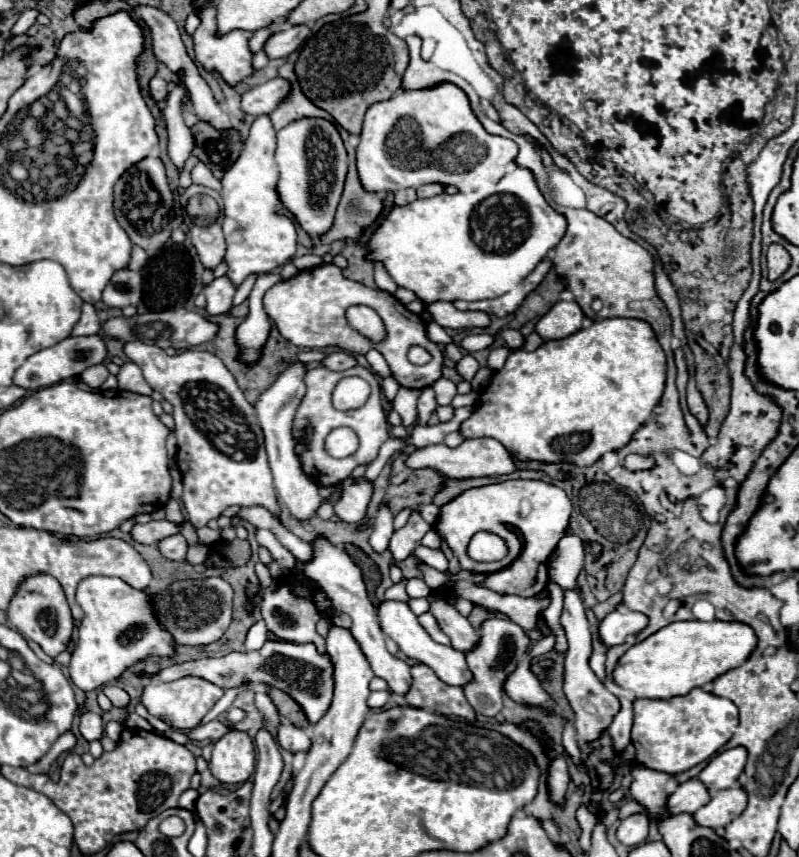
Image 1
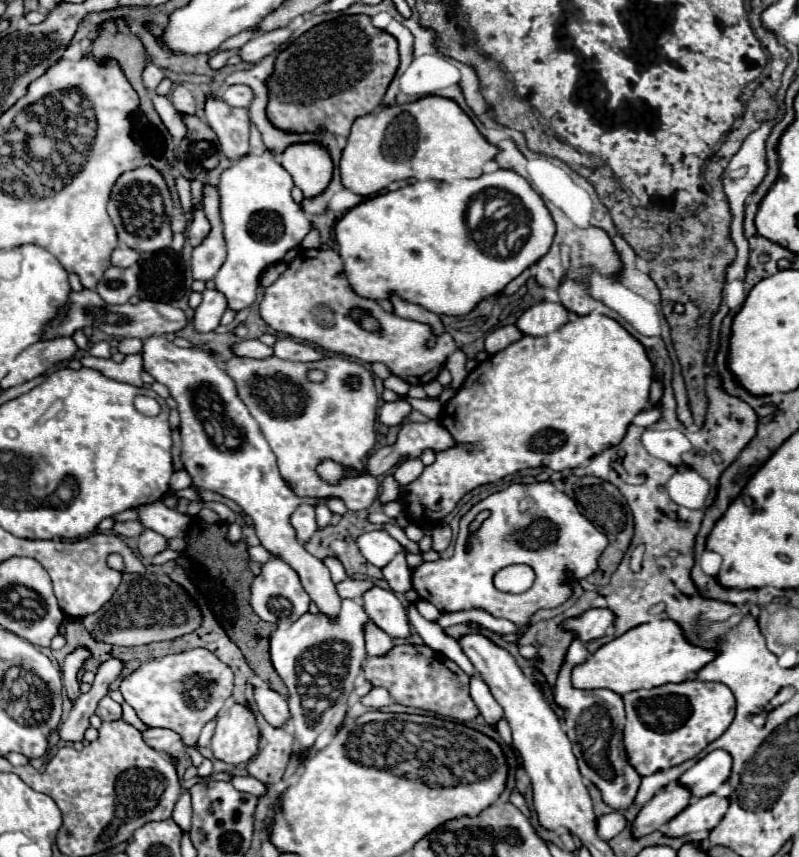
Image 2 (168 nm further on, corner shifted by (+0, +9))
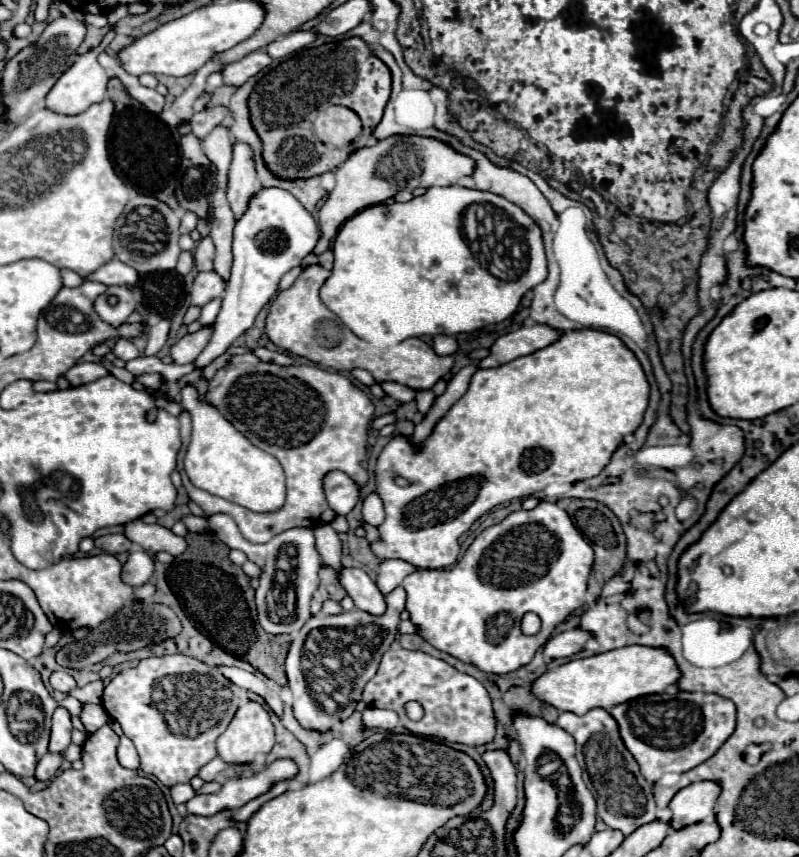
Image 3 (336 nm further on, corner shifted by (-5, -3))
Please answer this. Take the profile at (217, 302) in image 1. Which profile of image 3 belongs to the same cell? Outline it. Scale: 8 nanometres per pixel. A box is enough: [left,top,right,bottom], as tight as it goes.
[170,325,214,363]

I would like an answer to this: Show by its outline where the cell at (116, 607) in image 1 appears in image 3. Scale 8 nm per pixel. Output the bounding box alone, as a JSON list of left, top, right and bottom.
[50,707,72,751]

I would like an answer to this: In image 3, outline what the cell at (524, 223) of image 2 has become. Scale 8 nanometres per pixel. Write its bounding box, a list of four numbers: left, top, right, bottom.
[320,187,548,347]

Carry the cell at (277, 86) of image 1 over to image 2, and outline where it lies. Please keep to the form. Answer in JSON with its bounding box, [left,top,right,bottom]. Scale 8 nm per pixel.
[221,85,253,107]

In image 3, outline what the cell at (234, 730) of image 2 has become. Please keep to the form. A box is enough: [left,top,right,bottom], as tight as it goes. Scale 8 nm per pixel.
[216,701,274,765]

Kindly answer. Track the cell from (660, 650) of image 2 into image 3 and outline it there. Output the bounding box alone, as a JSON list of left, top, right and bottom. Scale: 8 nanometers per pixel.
[532,645,682,715]

